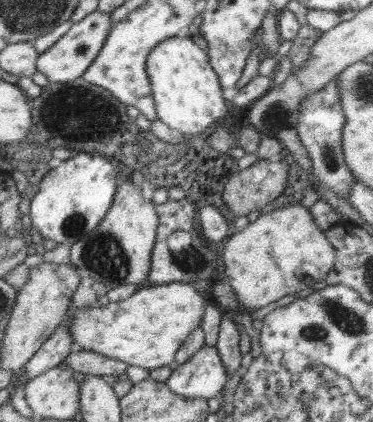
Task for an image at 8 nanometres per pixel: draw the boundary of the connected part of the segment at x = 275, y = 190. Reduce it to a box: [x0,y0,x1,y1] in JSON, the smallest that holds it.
[223,158,289,217]

